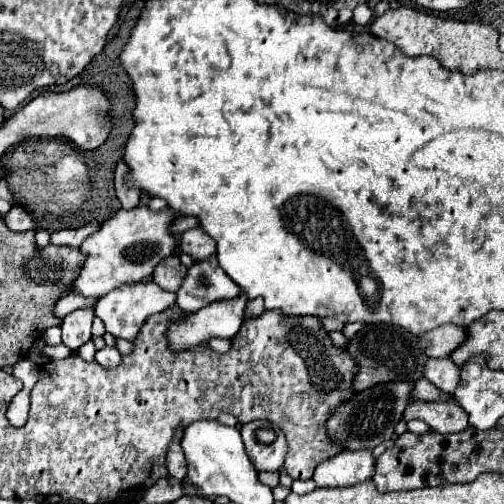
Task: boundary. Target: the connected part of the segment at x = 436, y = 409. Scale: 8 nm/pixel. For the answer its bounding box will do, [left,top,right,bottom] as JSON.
[404,399,468,433]

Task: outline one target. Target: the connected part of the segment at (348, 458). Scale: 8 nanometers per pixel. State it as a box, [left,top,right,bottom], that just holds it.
[314,449,376,487]

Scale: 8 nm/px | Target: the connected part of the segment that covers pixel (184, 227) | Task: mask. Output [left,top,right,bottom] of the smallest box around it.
[172,217,198,235]

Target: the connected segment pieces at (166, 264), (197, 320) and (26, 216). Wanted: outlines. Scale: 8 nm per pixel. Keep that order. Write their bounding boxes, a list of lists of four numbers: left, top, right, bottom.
[[152,255,188,291],[168,293,248,351],[4,205,36,233]]

